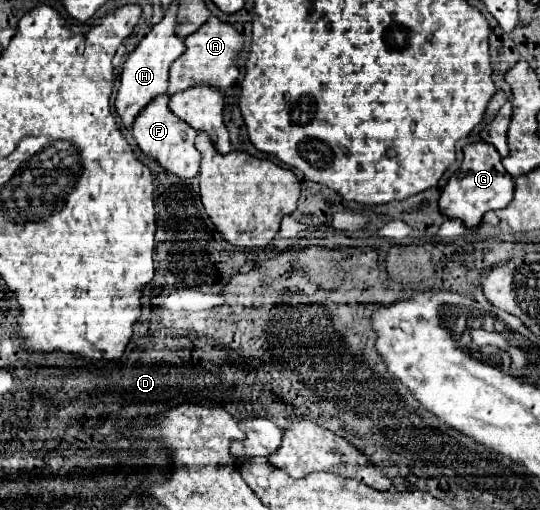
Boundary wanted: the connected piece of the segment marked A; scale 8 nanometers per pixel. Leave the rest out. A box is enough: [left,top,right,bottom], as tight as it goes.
[169,16,243,94]

